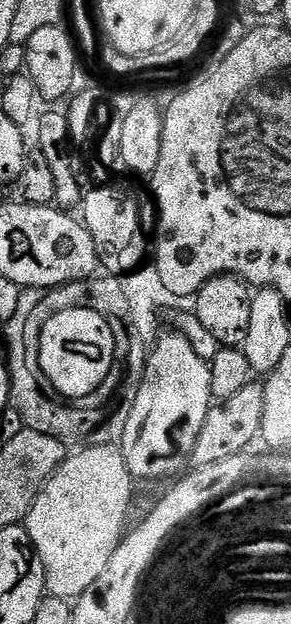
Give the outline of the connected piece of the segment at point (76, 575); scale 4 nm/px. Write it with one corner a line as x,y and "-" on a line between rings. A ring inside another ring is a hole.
115,444
92,445
73,457
72,454
65,456
54,476
44,484
34,507
28,512
26,528
44,564
44,583
51,596
78,598
98,575
102,575
106,563
110,563
110,555
114,555
126,536
124,524
132,505
132,484
134,478
124,453

